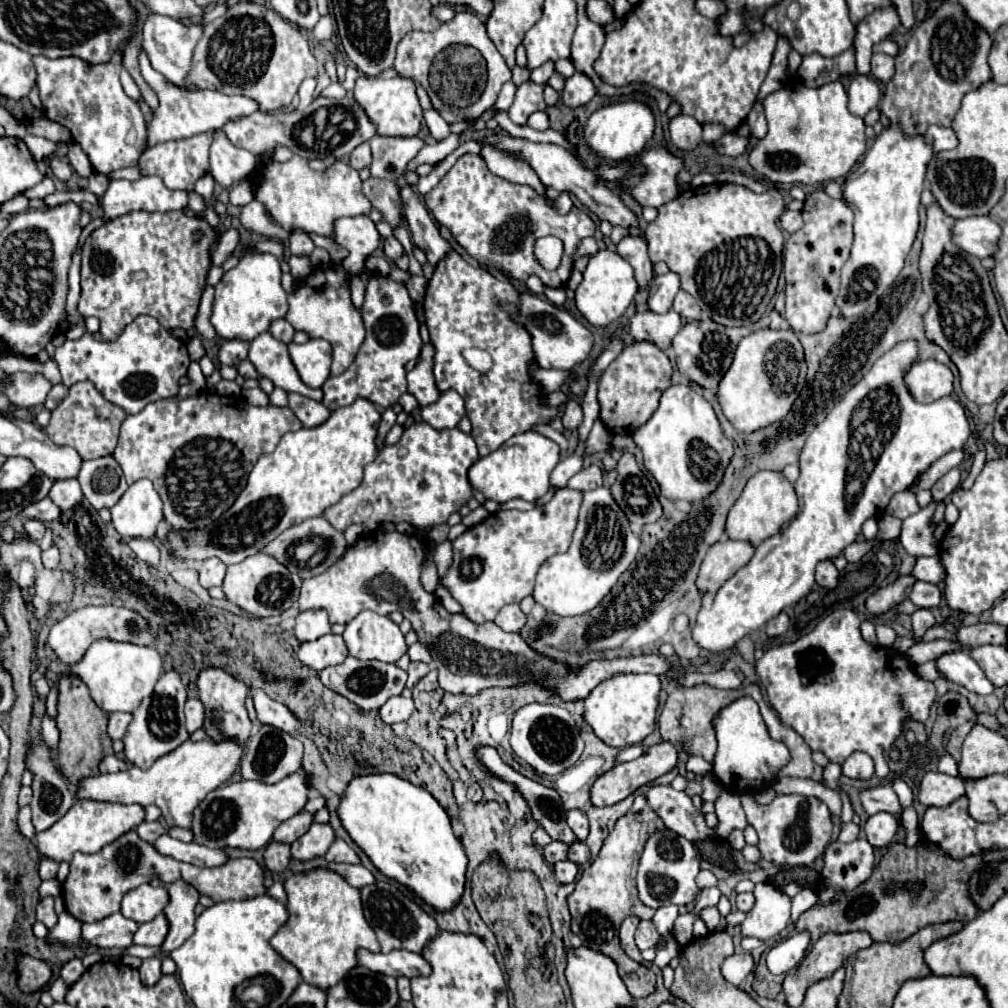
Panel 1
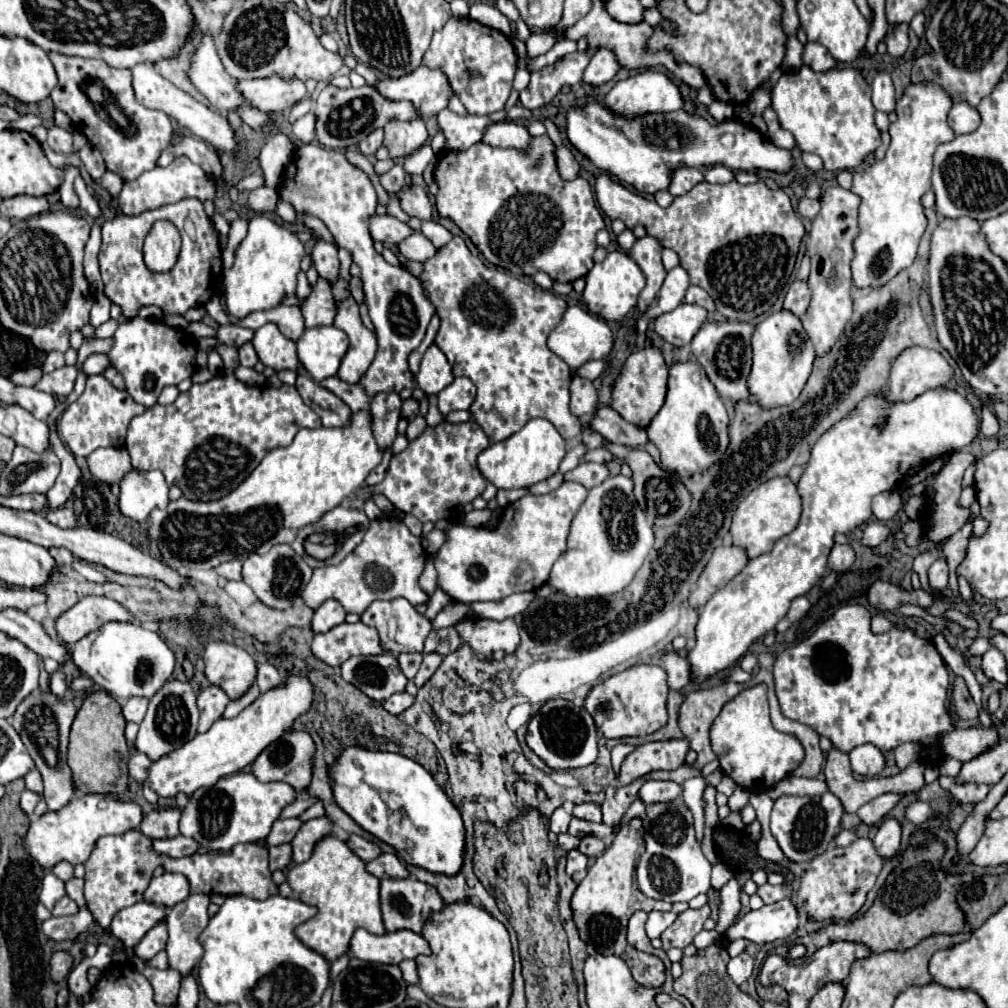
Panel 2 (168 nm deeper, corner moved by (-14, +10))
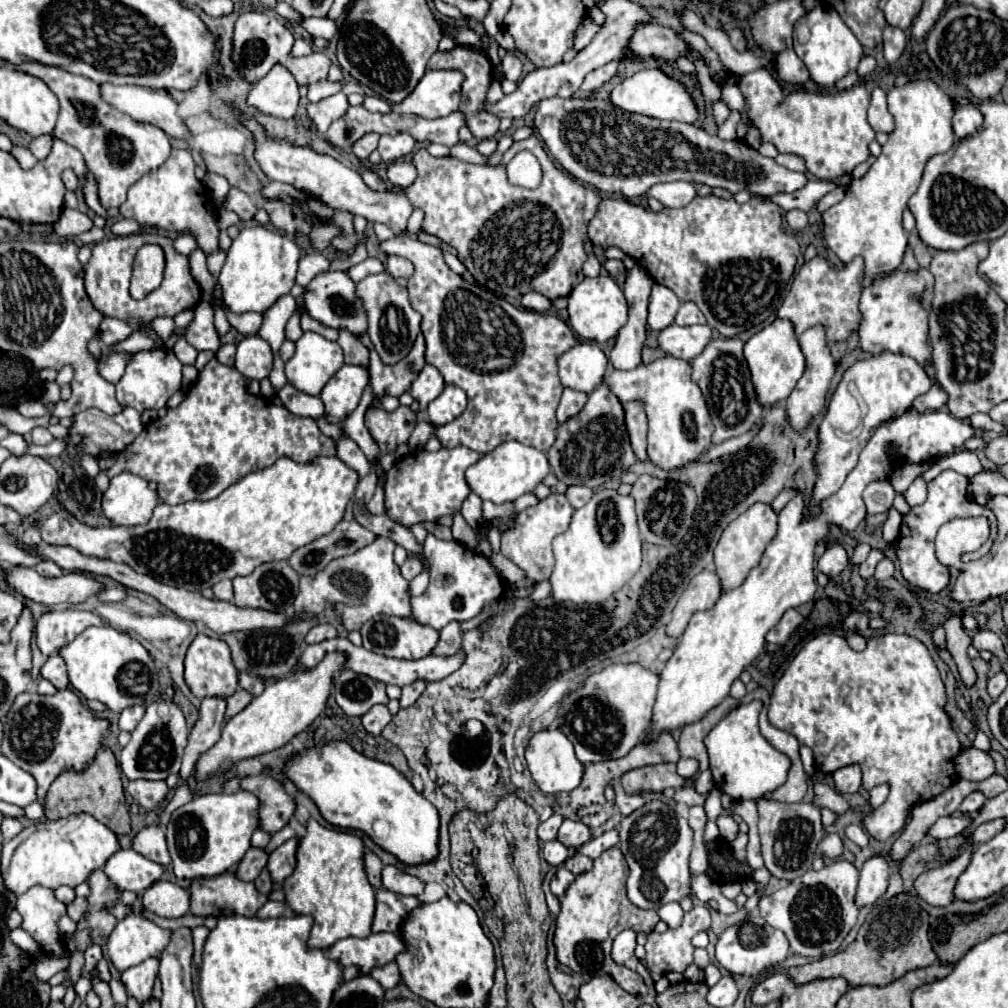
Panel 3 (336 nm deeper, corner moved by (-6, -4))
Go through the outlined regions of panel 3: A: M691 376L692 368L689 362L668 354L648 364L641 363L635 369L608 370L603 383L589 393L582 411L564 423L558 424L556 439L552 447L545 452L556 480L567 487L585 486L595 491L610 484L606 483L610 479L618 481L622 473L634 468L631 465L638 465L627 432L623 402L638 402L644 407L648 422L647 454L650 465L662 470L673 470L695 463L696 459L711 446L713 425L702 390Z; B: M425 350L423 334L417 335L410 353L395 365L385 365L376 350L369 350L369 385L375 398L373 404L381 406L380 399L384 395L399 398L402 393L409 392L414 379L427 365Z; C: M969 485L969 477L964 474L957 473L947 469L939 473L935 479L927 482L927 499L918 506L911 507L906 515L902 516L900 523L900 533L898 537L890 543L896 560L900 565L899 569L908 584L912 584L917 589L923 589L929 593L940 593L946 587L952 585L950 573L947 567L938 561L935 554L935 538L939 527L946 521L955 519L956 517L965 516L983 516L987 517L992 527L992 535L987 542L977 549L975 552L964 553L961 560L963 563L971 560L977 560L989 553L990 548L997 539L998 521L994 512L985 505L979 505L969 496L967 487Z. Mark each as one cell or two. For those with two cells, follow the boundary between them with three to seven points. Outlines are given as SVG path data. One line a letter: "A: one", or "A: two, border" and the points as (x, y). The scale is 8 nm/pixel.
A: two, border (603, 382), (612, 392), (622, 402)
B: one
C: one

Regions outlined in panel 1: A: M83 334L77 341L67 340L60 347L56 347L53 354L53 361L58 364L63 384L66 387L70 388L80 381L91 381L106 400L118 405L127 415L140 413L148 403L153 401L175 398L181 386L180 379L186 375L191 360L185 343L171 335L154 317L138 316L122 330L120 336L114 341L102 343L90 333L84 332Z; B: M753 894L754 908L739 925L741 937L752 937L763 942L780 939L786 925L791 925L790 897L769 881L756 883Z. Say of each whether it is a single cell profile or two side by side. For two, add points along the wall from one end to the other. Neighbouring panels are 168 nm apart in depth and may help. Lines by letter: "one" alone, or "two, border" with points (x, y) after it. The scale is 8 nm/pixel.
A: one
B: one

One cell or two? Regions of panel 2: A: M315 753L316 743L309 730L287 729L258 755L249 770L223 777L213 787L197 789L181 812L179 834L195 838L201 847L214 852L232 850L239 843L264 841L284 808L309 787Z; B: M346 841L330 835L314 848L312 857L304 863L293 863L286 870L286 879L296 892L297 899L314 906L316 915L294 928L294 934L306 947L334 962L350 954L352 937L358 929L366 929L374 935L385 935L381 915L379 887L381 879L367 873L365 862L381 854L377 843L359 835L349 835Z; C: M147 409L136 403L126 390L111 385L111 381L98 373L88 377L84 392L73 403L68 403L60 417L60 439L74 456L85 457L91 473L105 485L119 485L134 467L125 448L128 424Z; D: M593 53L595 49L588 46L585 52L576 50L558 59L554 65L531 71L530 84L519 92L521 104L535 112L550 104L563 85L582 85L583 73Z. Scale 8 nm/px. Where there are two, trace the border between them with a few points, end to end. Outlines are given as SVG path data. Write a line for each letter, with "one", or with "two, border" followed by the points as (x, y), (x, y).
A: two, border (248, 770), (263, 782), (270, 780), (286, 781), (298, 792)
B: two, border (345, 841), (347, 846), (364, 862)
C: two, border (124, 446), (98, 447), (85, 457)
D: one

